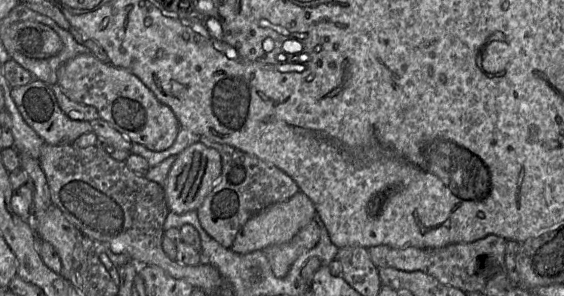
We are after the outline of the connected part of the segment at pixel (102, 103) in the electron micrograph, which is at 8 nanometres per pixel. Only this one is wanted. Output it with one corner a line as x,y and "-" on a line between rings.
92,53
77,55
61,64
57,83
71,100
95,107
100,118
132,143
160,152
171,147
177,137
180,124
170,107
161,103
136,75
101,62

